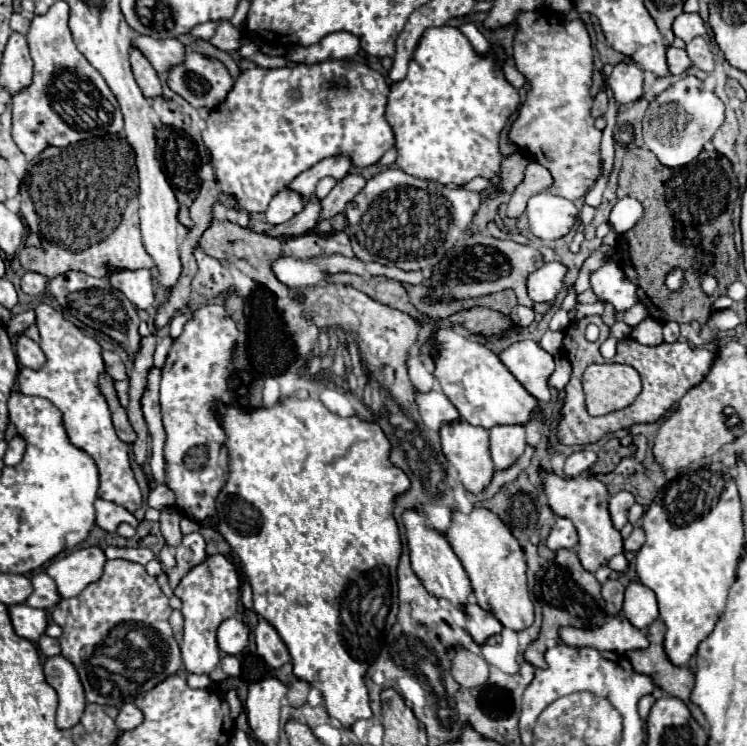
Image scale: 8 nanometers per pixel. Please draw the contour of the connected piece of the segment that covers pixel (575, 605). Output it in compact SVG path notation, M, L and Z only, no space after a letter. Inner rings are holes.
M559 550L553 562L545 562L537 572L537 598L543 610L543 626L541 634L535 642L529 644L525 650L525 660L531 662L535 668L545 668L545 650L559 644L559 628L573 626L573 628L597 628L601 622L607 620L605 600L601 596L601 584L597 584L591 572L581 568L581 562L573 550Z

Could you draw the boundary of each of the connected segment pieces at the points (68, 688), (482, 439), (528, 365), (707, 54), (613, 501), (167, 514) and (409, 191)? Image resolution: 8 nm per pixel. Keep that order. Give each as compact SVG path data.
M63 656L47 658L43 668L45 668L47 682L57 690L57 696L59 696L57 726L59 728L73 728L81 720L81 714L87 706L85 692L81 688L81 680L77 676L77 670Z
M459 420L457 424L449 424L449 426L441 428L441 446L443 446L447 460L457 470L459 480L467 492L481 494L491 484L495 468L493 468L491 454L489 454L489 432L485 428L471 426L463 420Z
M517 342L503 350L499 358L539 402L551 400L549 378L555 372L555 360L537 342Z
M701 36L691 40L685 50L687 50L693 66L697 66L699 70L705 70L705 72L713 70L713 54L709 50L709 44Z
M617 492L609 498L609 514L611 522L617 530L621 530L627 524L627 512L635 504L635 496L631 492Z
M163 508L161 510L161 520L159 520L161 522L161 534L163 534L163 538L169 546L179 546L181 544L183 534L179 530L179 520L181 520L181 516L173 508Z
M387 168L373 176L347 204L347 234L353 252L363 262L397 266L405 272L435 266L451 250L473 222L483 202L481 192L443 186L409 176L399 168Z

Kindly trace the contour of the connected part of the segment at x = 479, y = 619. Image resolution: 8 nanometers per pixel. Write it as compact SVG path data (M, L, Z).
M469 602L465 606L465 618L467 618L467 632L479 646L485 644L491 636L501 634L503 630L501 622L493 614L481 610L475 602Z

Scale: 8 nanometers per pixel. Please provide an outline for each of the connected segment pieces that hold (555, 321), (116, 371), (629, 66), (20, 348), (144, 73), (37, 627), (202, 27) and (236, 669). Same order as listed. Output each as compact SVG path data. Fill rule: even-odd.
M559 308L553 318L551 318L551 330L565 330L569 326L569 318L567 318L567 312L563 308Z
M103 352L103 360L105 360L105 372L113 378L113 380L127 380L125 374L125 366L121 362L121 358L115 352Z
M633 62L617 64L607 82L619 104L635 102L643 96L643 70Z
M21 334L17 338L17 360L31 370L41 370L45 366L47 358L45 358L43 350L39 348L39 344L35 344L25 334Z
M131 48L131 68L133 68L133 76L135 76L141 92L147 98L155 98L161 94L161 82L157 78L157 72L153 70L149 60L137 48Z
M27 604L9 606L9 616L11 616L11 622L13 622L15 632L21 638L27 638L27 640L31 640L35 644L45 634L45 628L49 624L49 618L47 618L47 612L45 610L29 608Z
M205 22L205 24L199 24L197 28L193 28L191 34L195 38L201 38L201 40L211 40L213 34L215 34L215 30L217 30L217 26L219 26L217 22Z
M225 656L221 660L221 668L229 676L239 676L239 672L241 672L241 664L239 664L239 660L235 656Z

